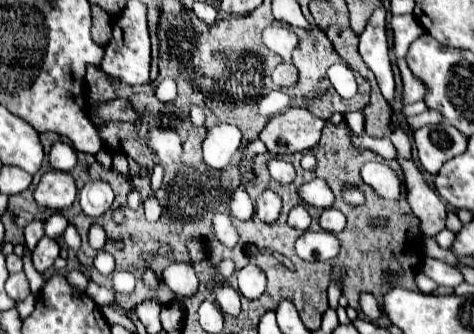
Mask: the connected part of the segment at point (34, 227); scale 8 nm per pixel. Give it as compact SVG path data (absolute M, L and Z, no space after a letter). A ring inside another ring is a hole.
M33 221L24 229L26 248L32 252L39 240L44 236L44 221Z

